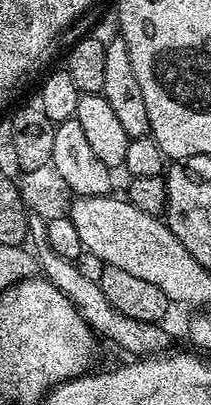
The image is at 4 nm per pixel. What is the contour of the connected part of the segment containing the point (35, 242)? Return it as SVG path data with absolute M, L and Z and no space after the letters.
M31 212L26 218L28 245L32 250L34 264L40 270L41 276L68 295L70 301L78 309L78 313L89 323L95 334L104 339L108 337L115 341L120 348L134 353L130 355L154 355L159 351L169 350L171 348L170 337L161 329L163 327L161 324L141 321L140 319L128 319L126 315L120 315L120 311L111 309L108 299L104 299L104 291L99 282L84 279L84 275L80 275L75 262L64 259L60 255L56 255L56 251L52 251L46 234L46 222L47 218L37 212Z

